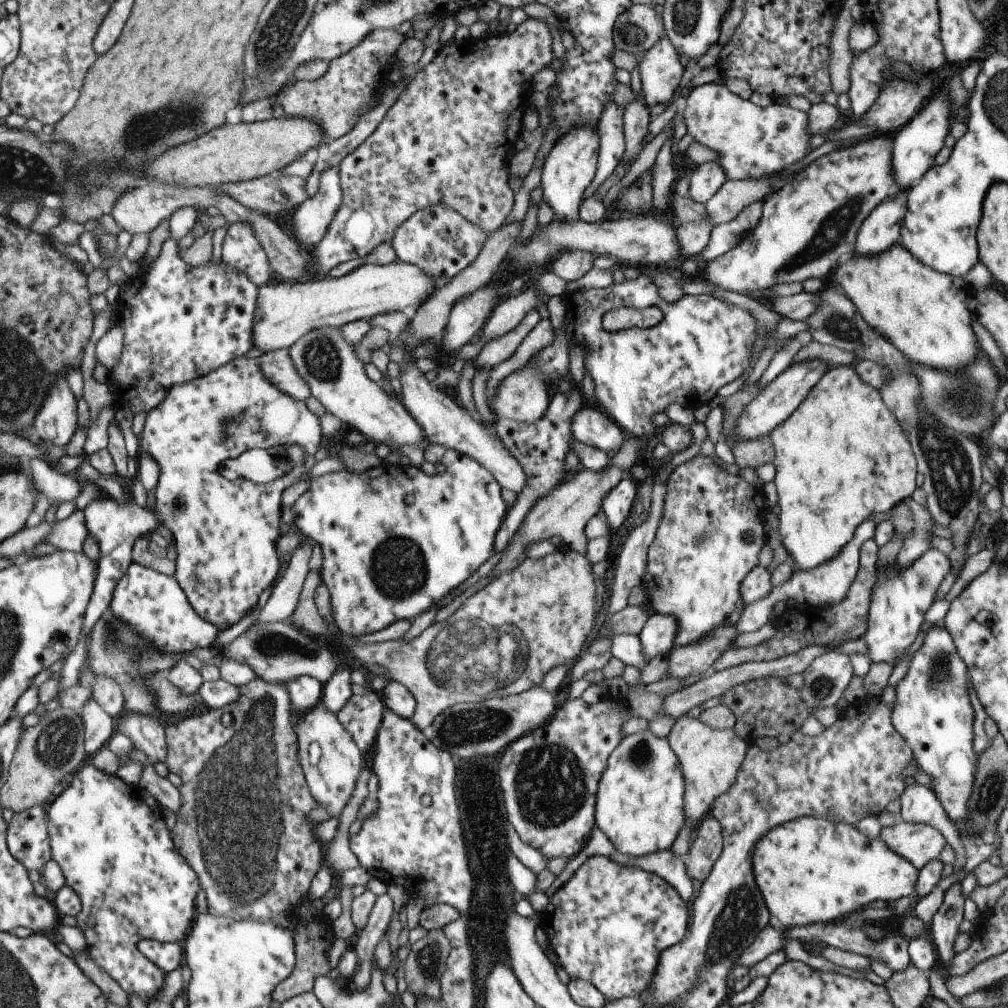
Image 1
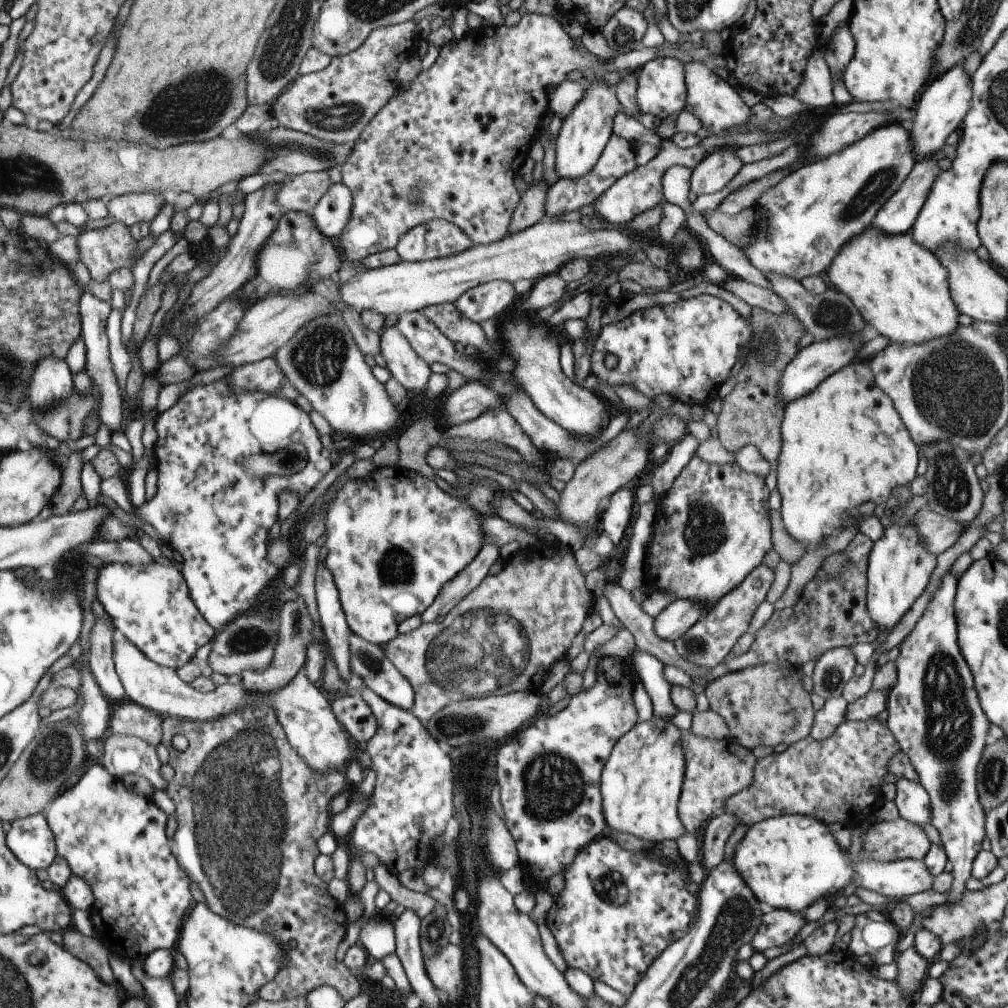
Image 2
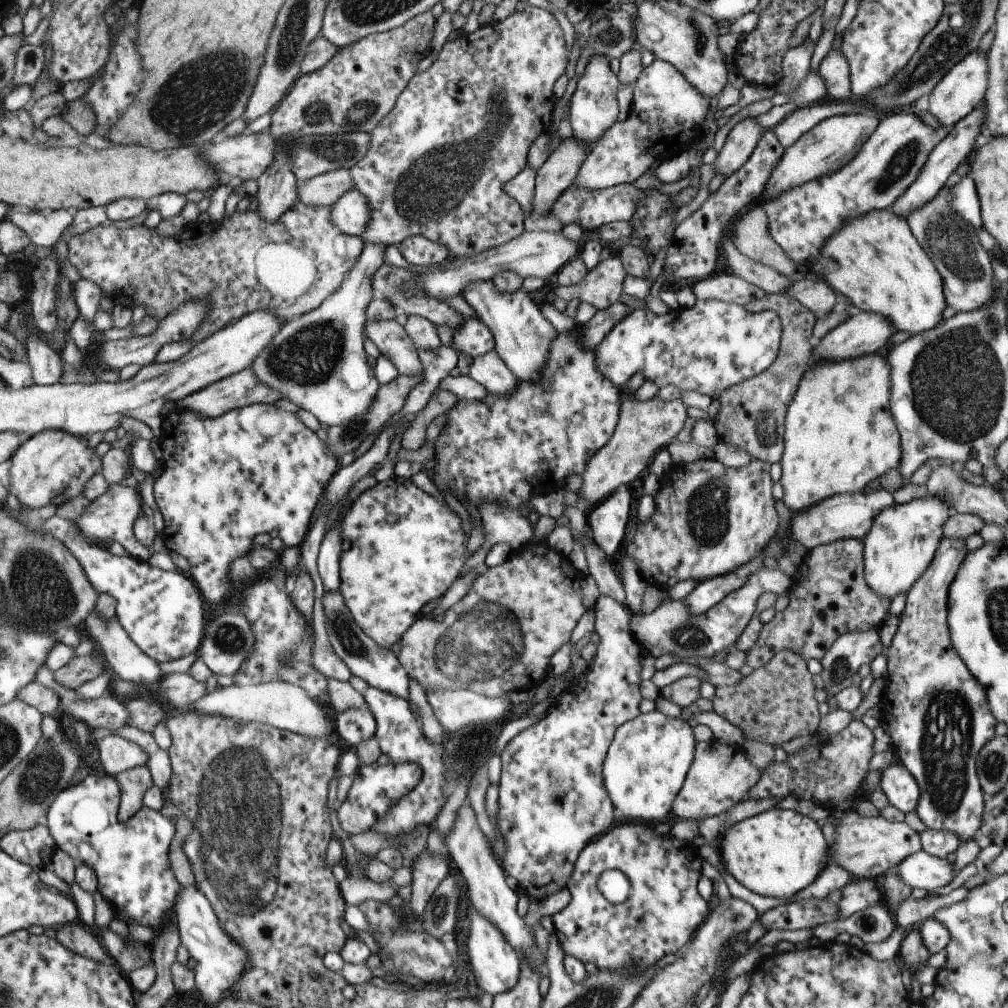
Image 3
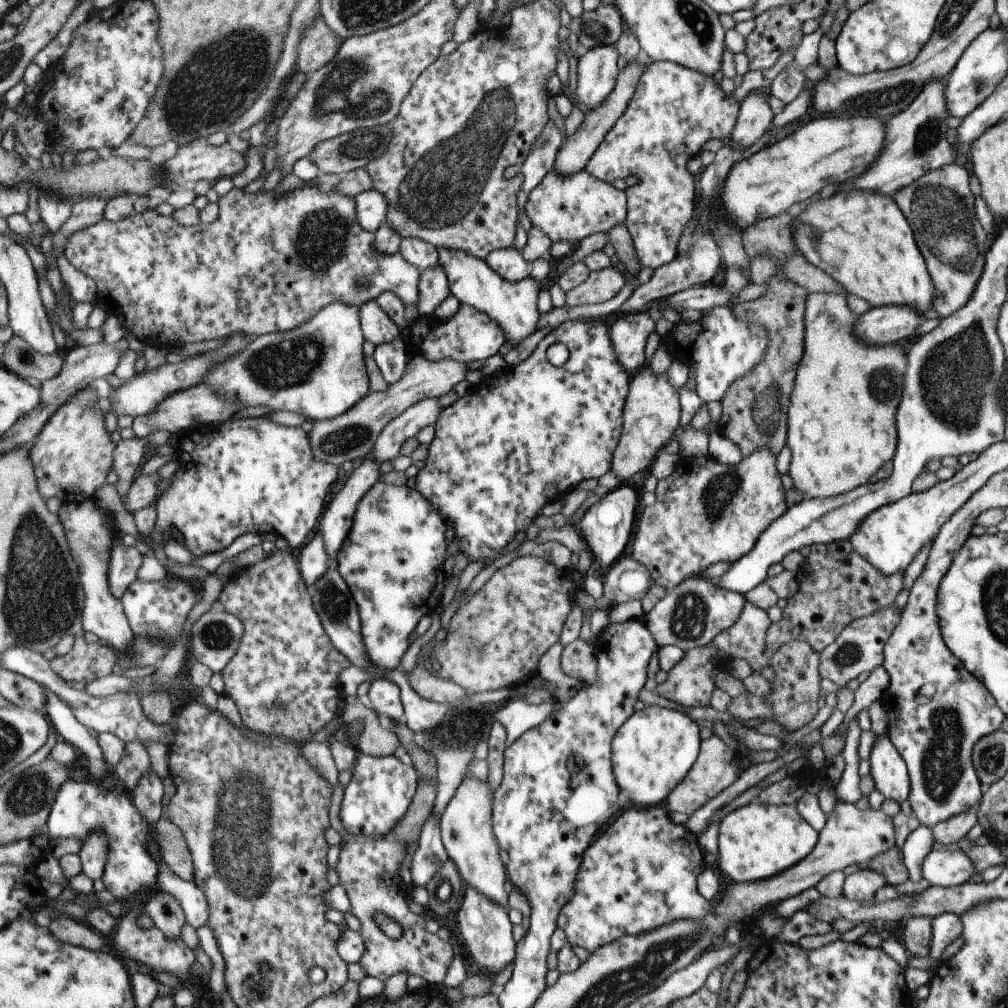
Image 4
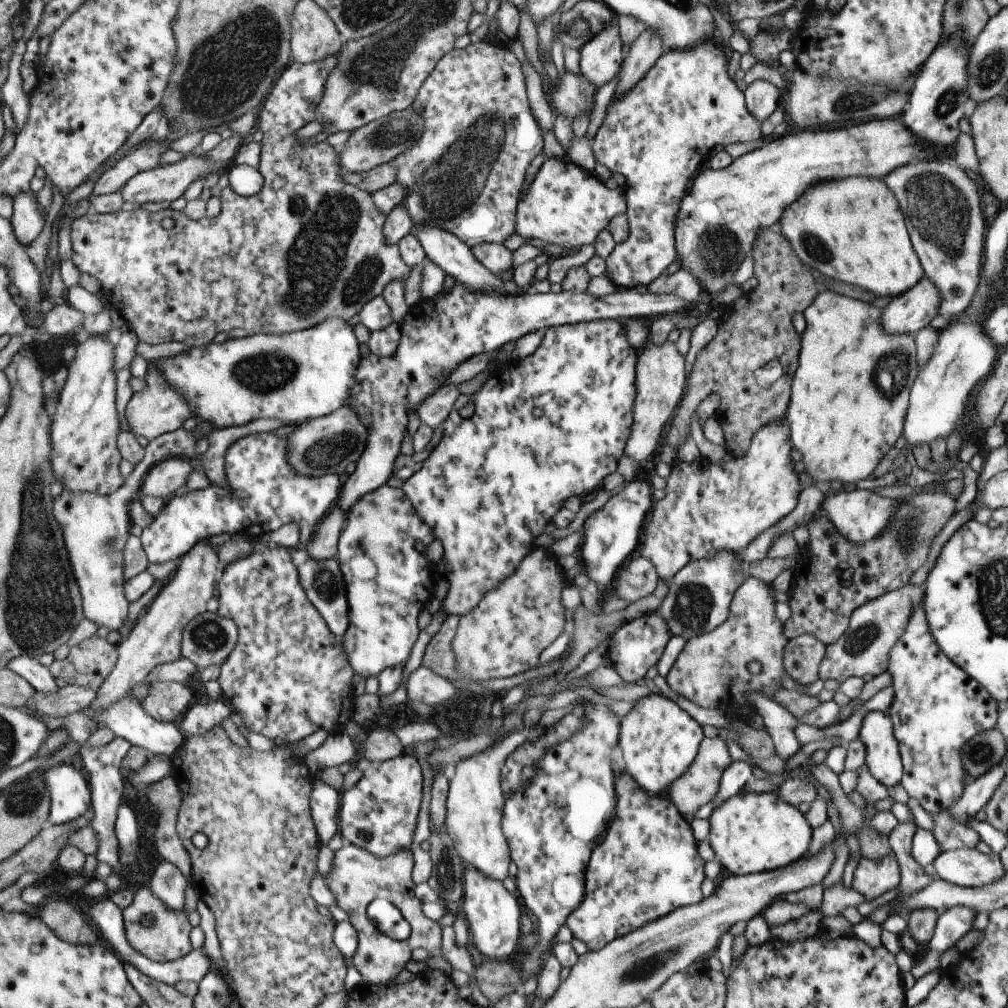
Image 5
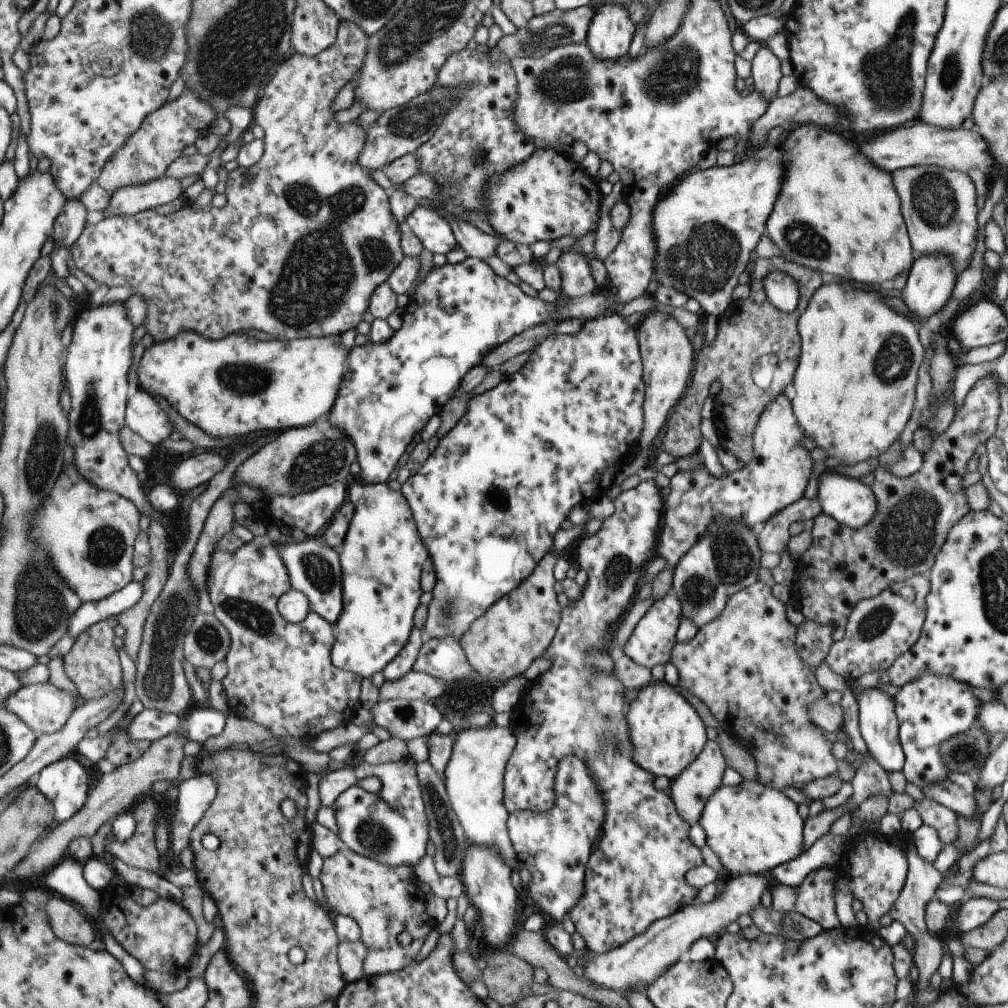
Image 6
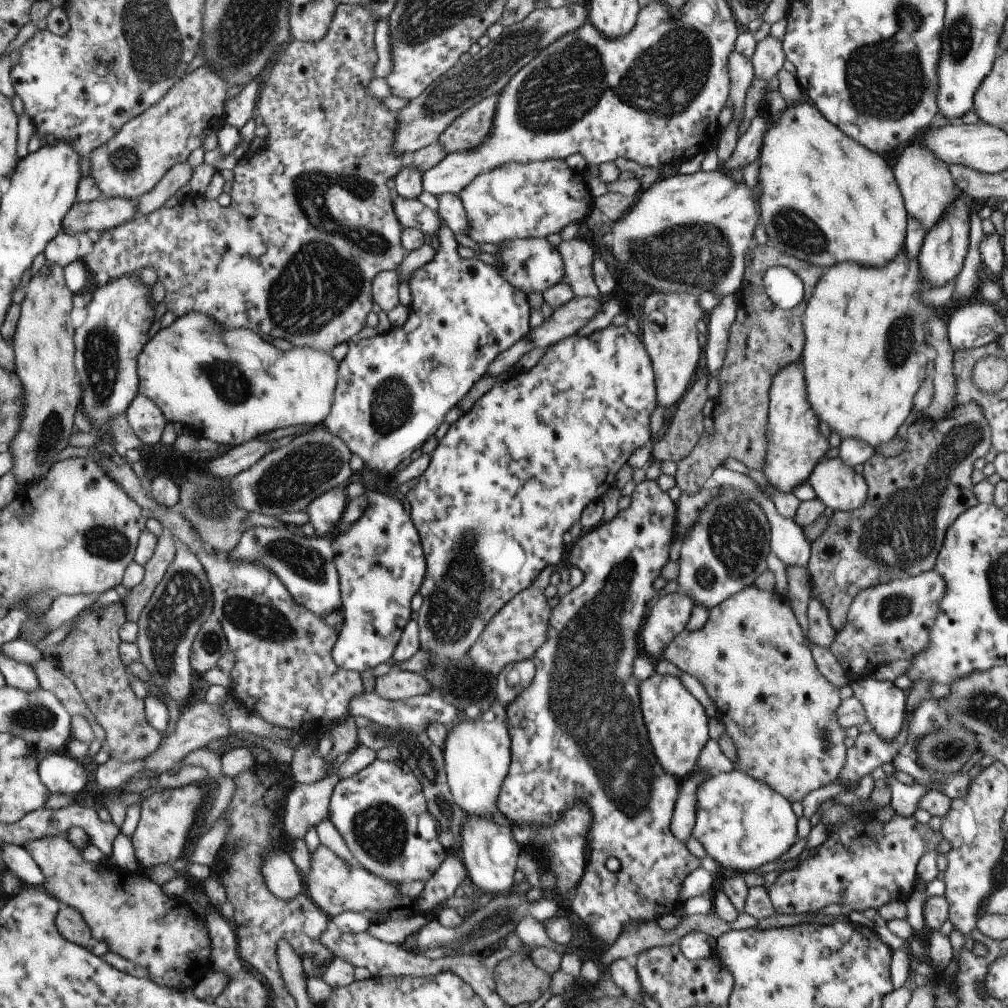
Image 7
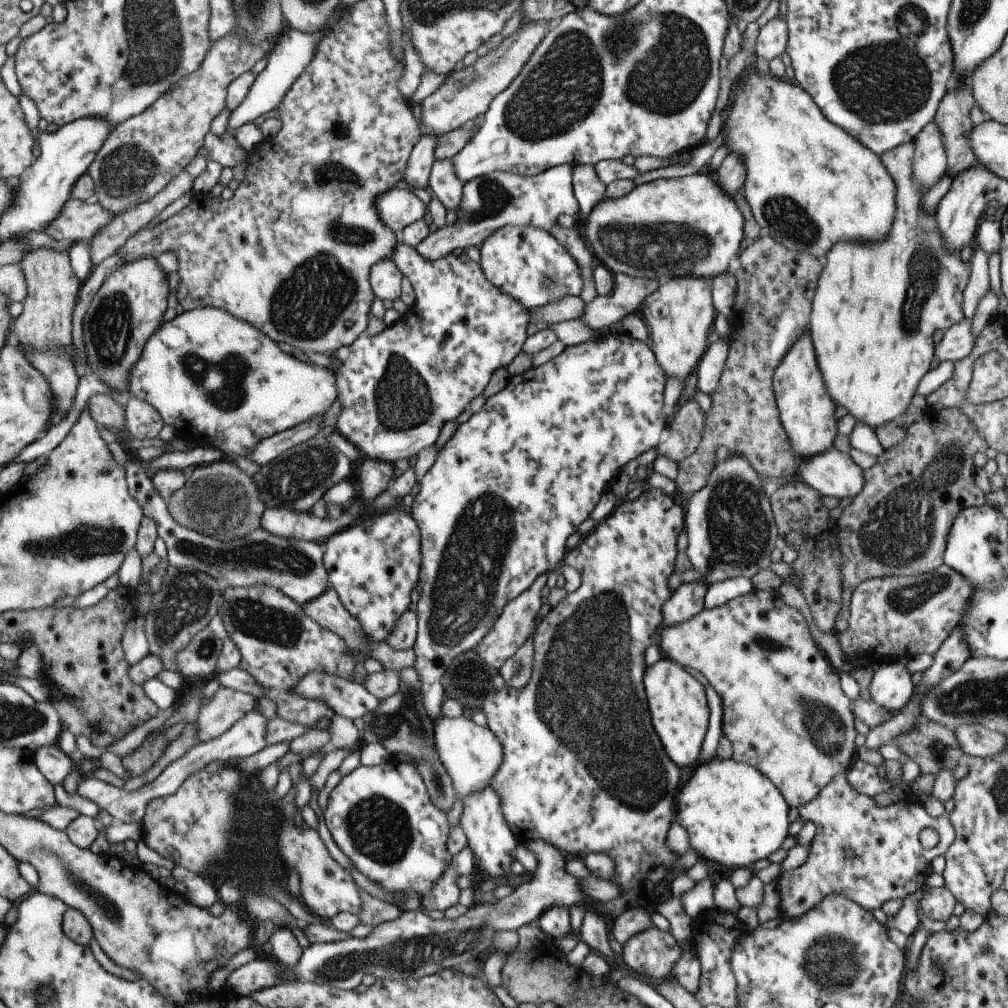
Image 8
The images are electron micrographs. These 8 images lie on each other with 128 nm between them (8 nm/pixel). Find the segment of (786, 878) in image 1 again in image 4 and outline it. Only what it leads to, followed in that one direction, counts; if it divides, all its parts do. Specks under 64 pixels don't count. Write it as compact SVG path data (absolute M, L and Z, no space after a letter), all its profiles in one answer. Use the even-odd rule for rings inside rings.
M755 799L733 809L719 822L715 865L732 882L759 882L803 860L817 837L818 833L799 816L795 804L775 806ZM959 849L933 850L921 862L921 878L931 886L953 887L969 882L979 870Z

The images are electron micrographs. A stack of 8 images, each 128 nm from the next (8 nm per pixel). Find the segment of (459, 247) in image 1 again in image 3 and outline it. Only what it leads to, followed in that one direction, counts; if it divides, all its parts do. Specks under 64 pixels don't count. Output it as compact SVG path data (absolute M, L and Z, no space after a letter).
M410 236L404 238L396 249L409 266L429 266L437 264L450 256L443 244L425 240L423 236Z

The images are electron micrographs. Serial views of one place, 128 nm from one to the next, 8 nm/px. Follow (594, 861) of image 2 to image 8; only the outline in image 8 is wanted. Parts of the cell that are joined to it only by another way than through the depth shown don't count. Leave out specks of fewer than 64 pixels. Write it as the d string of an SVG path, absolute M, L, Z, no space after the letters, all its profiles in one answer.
M652 487L644 489L643 494L640 494L634 500L625 499L615 505L611 513L599 521L590 533L581 537L578 545L567 550L564 554L564 564L579 572L580 584L575 591L567 593L562 601L552 606L547 616L537 624L537 628L533 632L533 662L529 682L519 690L510 688L491 690L491 692L485 694L481 704L480 711L486 718L485 726L495 734L499 744L501 744L501 752L503 752L501 764L499 764L493 778L491 778L489 786L493 788L493 792L497 794L500 800L502 814L509 830L513 833L513 838L521 844L525 844L526 841L530 840L542 840L547 844L551 844L553 848L561 848L560 851L565 850L565 852L585 852L585 854L599 852L599 854L607 854L615 862L615 878L612 881L617 884L619 894L623 894L623 896L613 898L611 902L597 902L597 906L593 906L593 908L603 916L608 914L617 917L622 913L621 910L625 910L627 906L643 906L643 904L647 906L649 902L655 902L659 905L653 894L655 884L663 882L665 878L672 880L675 876L685 873L683 868L675 868L680 856L673 856L669 852L669 848L665 848L666 834L674 817L674 801L678 792L679 769L667 758L658 736L655 736L656 732L648 713L646 694L642 682L642 676L646 669L644 662L645 649L651 644L653 631L661 628L661 606L671 596L667 580L674 572L674 560L677 552L675 548L676 540L683 527L683 507L675 504L673 497L666 495L661 489Z

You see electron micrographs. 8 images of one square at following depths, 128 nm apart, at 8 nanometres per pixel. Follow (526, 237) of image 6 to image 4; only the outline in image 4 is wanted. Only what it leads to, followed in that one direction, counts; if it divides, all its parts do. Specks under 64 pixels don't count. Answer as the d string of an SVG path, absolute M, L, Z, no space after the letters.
M584 168L569 176L559 176L555 170L549 170L527 195L525 215L530 226L542 232L551 243L569 242L575 246L590 234L607 233L613 226L624 222L626 194L624 190L593 178Z

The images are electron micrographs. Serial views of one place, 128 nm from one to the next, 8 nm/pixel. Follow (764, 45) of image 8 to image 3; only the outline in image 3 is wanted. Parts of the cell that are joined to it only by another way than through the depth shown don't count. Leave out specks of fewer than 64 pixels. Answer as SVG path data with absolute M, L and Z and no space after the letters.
M748 116L733 125L712 162L713 172L721 176L731 176L735 170L739 170L757 146L764 130L765 128L755 122L755 116Z

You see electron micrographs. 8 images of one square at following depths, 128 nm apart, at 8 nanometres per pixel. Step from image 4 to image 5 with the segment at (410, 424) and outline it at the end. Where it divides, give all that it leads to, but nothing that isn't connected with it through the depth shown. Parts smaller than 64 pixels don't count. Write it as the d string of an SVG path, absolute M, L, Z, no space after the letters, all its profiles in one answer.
M445 384L441 388L437 388L437 392L425 396L425 400L417 406L414 413L420 422L433 429L447 418L453 402L459 395L461 395L459 384Z

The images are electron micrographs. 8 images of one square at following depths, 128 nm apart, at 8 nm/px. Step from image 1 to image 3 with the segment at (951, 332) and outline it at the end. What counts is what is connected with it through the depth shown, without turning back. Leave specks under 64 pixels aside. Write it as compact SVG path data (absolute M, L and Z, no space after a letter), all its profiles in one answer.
M891 207L869 212L857 220L843 224L837 234L832 234L819 248L818 273L839 297L847 298L855 311L875 312L887 318L896 332L915 336L921 331L933 328L941 320L945 308L941 278L932 260L921 248L920 243L909 230L905 219L895 216Z

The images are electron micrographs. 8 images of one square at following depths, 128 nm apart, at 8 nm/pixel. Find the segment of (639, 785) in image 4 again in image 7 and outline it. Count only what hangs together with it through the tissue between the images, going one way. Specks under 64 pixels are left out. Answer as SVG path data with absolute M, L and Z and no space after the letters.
M653 672L647 680L638 683L639 708L647 738L657 764L675 779L682 781L697 768L697 757L707 742L707 720L704 708L677 680L677 676Z

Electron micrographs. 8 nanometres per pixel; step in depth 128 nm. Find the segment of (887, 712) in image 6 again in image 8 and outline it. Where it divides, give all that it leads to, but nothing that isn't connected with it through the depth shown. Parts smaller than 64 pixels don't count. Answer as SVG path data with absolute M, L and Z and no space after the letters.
M885 660L883 664L871 665L871 668L873 674L868 688L869 700L885 708L889 714L898 713L913 692L911 673L906 669L906 662Z

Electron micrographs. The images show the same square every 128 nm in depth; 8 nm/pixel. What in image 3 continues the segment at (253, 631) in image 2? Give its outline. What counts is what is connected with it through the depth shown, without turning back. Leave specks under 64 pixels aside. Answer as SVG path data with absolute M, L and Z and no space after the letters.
M223 612L221 616L215 616L205 621L203 638L197 648L196 654L199 660L216 676L232 676L241 666L245 656L253 650L253 633L250 631L249 622L236 612Z

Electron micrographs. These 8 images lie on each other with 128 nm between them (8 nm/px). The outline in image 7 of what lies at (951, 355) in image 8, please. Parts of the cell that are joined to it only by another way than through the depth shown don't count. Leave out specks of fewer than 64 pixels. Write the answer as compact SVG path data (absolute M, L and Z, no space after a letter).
M972 299L960 304L947 316L947 342L951 350L969 350L996 342L1005 334L1004 317L994 305Z

